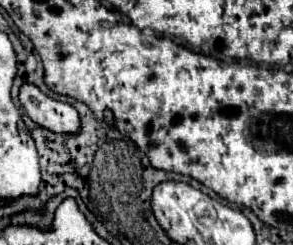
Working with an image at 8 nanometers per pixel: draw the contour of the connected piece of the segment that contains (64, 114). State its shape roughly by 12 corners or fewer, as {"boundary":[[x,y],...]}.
{"boundary":[[23,84],[19,102],[39,126],[79,132],[77,110]]}

